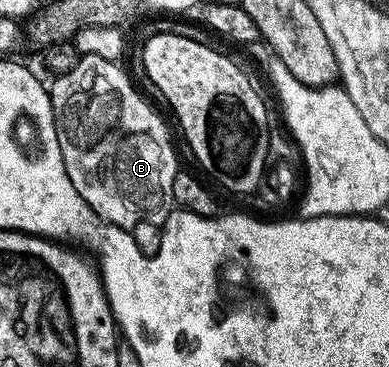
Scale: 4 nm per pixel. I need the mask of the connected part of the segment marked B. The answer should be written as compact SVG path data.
M80 56L69 74L54 77L50 85L51 105L55 115L57 142L69 174L69 182L77 194L108 224L135 230L138 224L162 226L175 208L173 178L181 170L167 133L167 124L143 101L143 96L131 85L131 80L113 60L96 56Z

